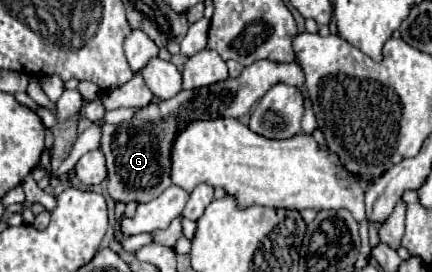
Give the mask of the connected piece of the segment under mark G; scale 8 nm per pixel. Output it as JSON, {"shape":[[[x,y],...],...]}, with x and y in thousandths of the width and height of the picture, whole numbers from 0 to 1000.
{"shape":[[[593,224],[579,246],[565,246],[551,290],[523,290],[486,320],[463,320],[444,335],[417,335],[389,371],[347,379],[343,393],[315,408],[301,445],[273,460],[236,460],[236,563],[245,570],[250,607],[250,710],[264,746],[343,746],[361,732],[380,695],[398,680],[394,614],[398,614],[398,518],[407,489],[440,460],[444,445],[481,445],[509,430],[560,430],[579,415],[583,386],[639,305],[662,305],[690,320],[708,349],[704,268],[690,232],[634,232],[634,224]]]}

